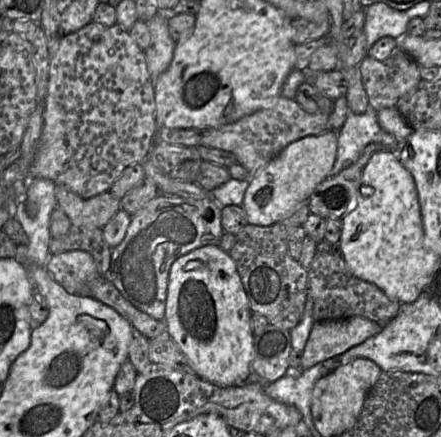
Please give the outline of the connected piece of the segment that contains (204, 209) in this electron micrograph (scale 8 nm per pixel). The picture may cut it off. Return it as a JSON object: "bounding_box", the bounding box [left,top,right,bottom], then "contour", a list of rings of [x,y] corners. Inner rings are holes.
{"bounding_box":[102,191,224,320],"contour":[[[212,191],[203,199],[159,194],[132,216],[122,242],[112,249],[111,266],[102,276],[109,279],[121,294],[137,309],[157,320],[165,319],[169,272],[172,263],[180,256],[205,245],[219,246],[224,230],[221,209],[212,197]]]}

